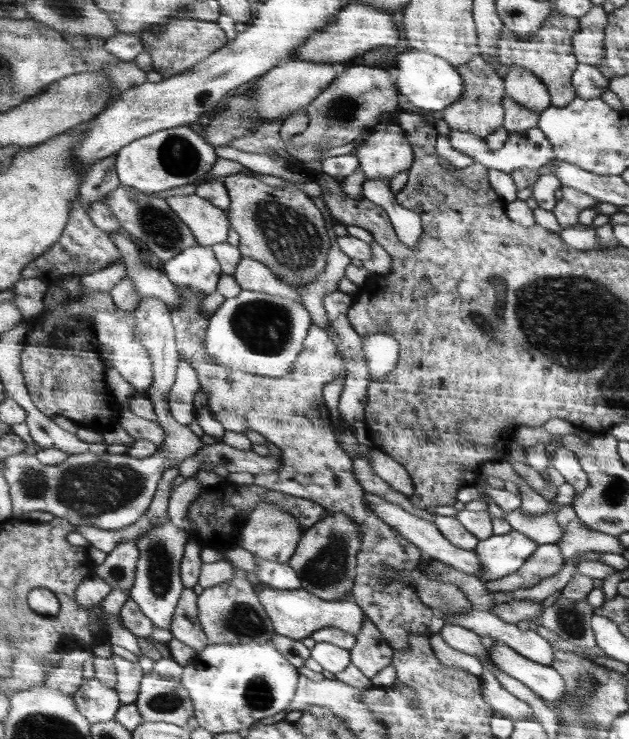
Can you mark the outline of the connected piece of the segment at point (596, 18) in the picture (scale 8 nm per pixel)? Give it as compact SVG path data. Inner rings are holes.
M594 4L590 11L581 16L578 30L572 35L572 50L579 63L599 66L605 55L604 37L607 12L601 5Z

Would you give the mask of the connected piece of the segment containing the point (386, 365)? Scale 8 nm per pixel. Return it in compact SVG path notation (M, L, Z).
M377 333L377 336L363 338L362 342L370 378L372 381L380 380L397 363L399 357L398 341L387 333Z

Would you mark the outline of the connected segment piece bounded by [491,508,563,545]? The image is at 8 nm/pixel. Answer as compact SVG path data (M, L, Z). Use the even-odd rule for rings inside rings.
M519 508L506 512L506 518L491 518L493 535L508 534L512 529L520 531L528 538L540 544L554 544L560 540L563 530L556 520L556 513L532 516L522 512Z

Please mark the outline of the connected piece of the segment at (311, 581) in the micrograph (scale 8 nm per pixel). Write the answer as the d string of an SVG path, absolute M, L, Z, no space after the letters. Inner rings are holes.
M343 512L327 515L326 518L319 520L314 526L304 530L296 550L288 562L298 574L301 588L322 600L330 602L340 601L345 594L351 592L358 577L355 566L357 565L357 555L362 546L362 538L363 530L359 529L359 523Z

